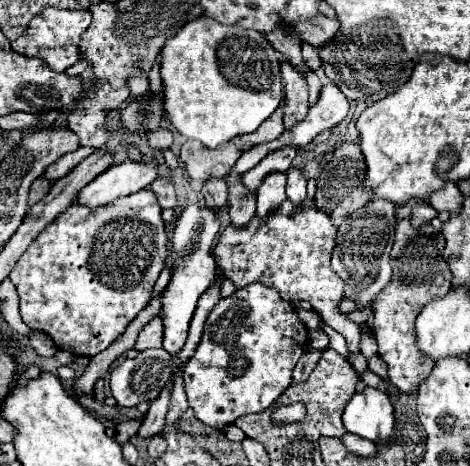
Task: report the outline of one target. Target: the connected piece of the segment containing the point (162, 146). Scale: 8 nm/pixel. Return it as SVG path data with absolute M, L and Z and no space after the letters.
M166 128L154 130L154 132L148 134L148 144L150 144L154 150L166 150L166 148L170 148L170 144L172 144L172 132L166 130Z

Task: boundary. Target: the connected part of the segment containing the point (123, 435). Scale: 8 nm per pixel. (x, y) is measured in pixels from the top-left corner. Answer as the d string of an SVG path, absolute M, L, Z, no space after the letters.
M144 416L138 418L138 420L126 420L126 422L118 424L118 428L116 428L116 442L118 442L118 444L128 442L128 440L138 432L138 428L140 428L142 422L144 422Z

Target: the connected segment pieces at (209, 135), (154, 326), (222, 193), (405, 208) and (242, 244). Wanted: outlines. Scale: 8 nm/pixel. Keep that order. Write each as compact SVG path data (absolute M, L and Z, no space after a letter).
M200 16L200 20L190 20L184 24L184 28L180 28L180 32L176 32L176 36L166 40L166 44L160 48L160 76L164 108L172 126L182 136L198 140L208 148L216 148L222 142L258 130L258 126L278 108L284 98L278 54L268 40L256 30L232 24L224 26L216 20L208 20L206 16Z
M160 316L152 318L148 322L148 326L144 326L140 330L138 340L134 344L134 350L142 352L142 350L148 350L148 348L162 348L162 330L164 330L164 326L162 326Z
M206 180L202 186L202 196L208 208L220 212L226 206L226 180Z
M408 200L403 206L396 210L396 223L401 222L404 218L410 218L414 226L424 226L438 215L436 210L428 203L421 200Z
M308 198L308 208L304 208L304 212L300 212L300 208L292 208L292 204L284 200L280 208L264 220L254 216L246 226L226 226L218 244L214 246L214 258L222 276L232 280L236 288L260 282L264 286L276 288L288 302L310 302L322 320L346 338L348 348L358 352L360 328L338 308L340 300L344 298L344 280L330 268L334 236L336 226L322 208L316 208L312 198Z

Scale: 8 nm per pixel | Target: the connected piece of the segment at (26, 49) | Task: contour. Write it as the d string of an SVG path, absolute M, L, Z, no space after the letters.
M48 6L30 20L30 28L26 30L26 34L22 34L18 40L12 42L12 50L28 58L44 60L50 70L64 72L66 68L70 68L80 60L78 40L90 22L92 22L90 10L60 10Z

